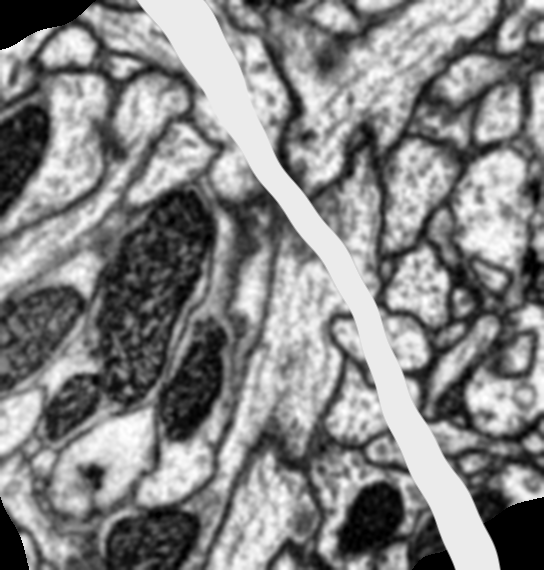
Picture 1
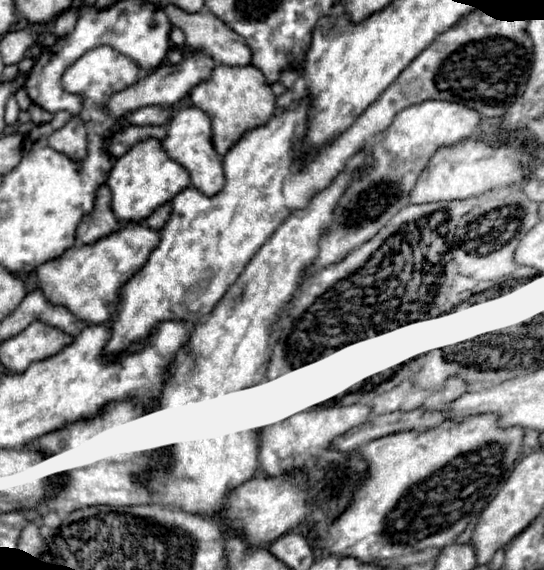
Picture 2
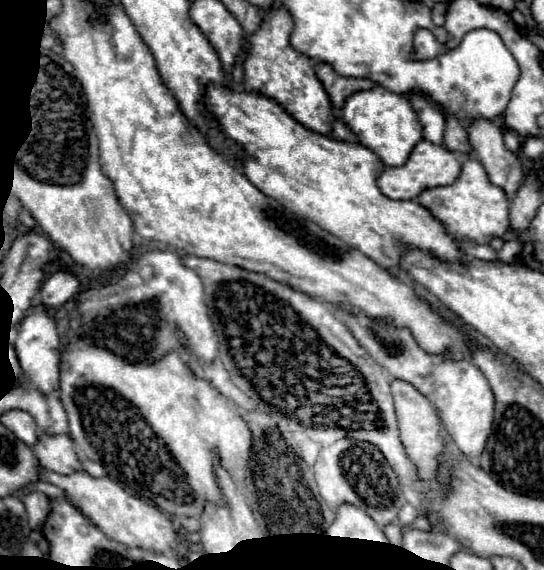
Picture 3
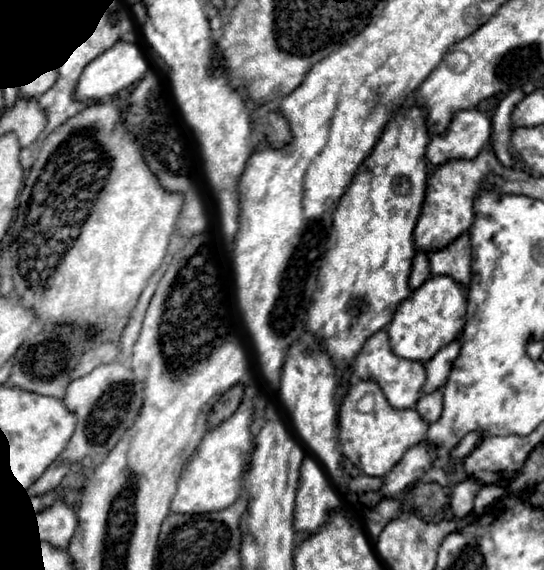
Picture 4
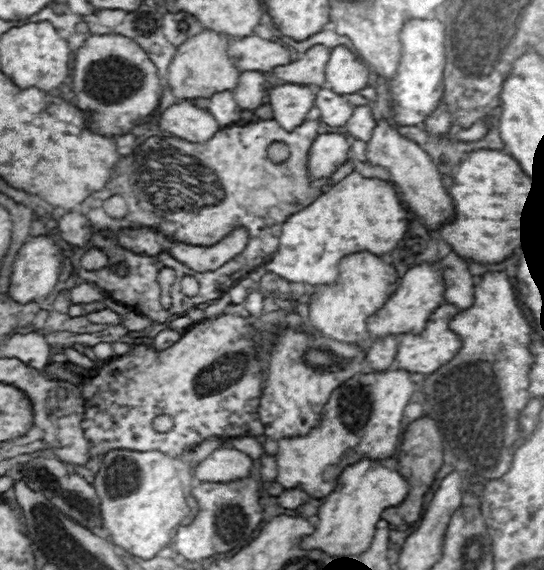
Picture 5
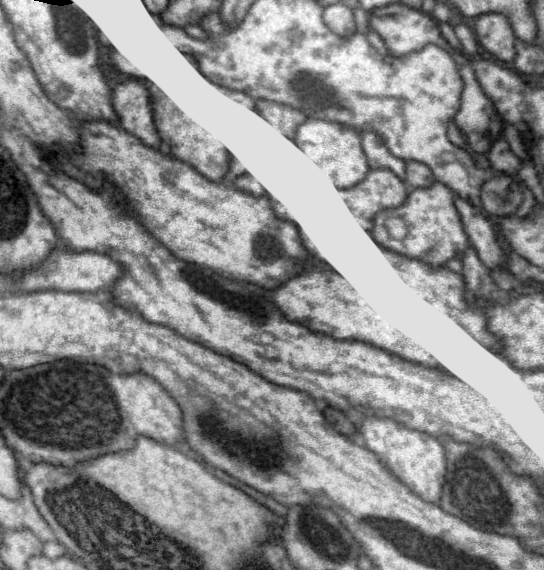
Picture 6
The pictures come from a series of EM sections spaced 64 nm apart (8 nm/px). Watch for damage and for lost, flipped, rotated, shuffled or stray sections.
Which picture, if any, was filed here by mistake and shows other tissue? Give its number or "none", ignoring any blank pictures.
5

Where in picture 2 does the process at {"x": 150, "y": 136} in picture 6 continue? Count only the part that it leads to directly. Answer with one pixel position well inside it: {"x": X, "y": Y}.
{"x": 40, "y": 340}

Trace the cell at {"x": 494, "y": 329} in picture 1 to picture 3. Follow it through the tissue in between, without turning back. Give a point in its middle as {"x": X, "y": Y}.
{"x": 485, "y": 137}

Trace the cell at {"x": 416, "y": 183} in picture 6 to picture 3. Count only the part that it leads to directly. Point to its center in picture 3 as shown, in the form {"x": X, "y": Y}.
{"x": 456, "y": 139}

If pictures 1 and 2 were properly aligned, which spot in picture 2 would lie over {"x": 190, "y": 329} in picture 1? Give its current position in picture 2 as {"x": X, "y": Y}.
{"x": 348, "y": 254}

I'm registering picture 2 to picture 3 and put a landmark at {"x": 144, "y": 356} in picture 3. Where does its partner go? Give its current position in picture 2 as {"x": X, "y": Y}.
{"x": 371, "y": 471}

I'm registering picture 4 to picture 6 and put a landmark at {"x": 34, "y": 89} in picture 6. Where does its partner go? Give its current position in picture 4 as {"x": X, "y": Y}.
{"x": 451, "y": 36}

